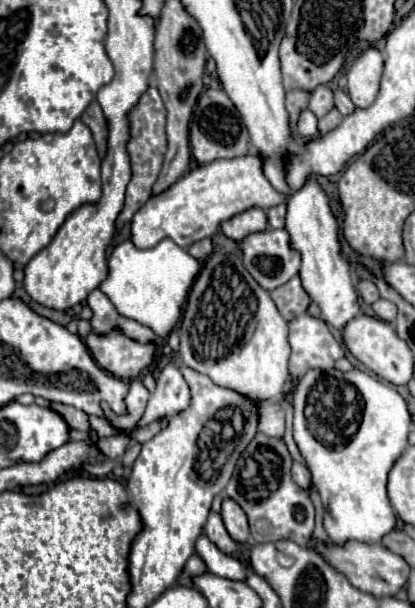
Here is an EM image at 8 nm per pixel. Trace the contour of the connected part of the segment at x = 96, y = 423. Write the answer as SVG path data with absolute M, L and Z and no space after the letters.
M89 415L89 422L92 430L96 430L98 438L108 438L108 436L118 436L118 434L124 434L120 428L114 428L114 424L106 422L104 418Z

